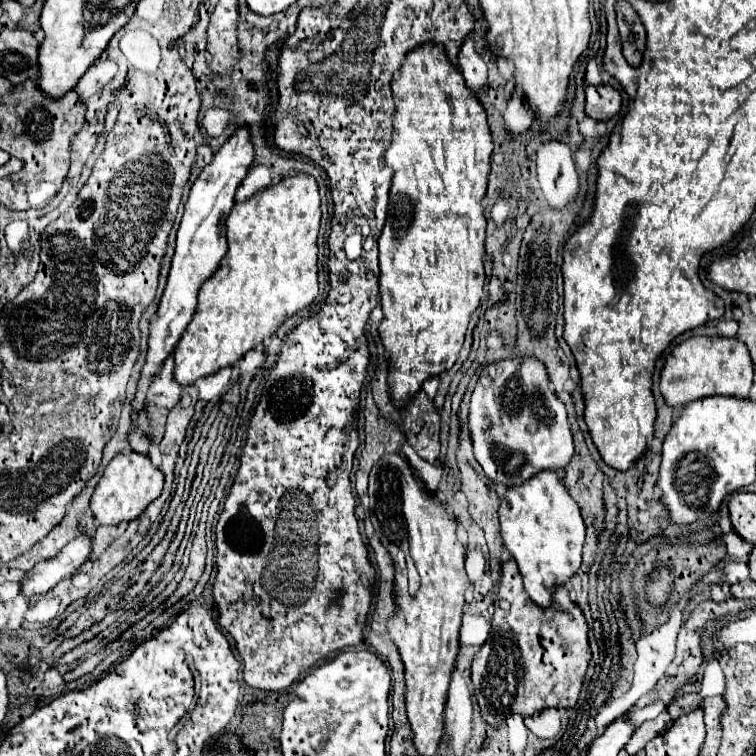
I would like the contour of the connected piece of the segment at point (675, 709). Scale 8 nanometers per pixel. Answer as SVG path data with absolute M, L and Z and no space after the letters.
M685 694L685 696L675 698L675 700L669 704L667 712L669 712L669 716L671 716L673 720L677 720L679 716L685 716L685 714L693 712L693 710L699 708L701 704L703 704L703 698L701 698L699 694Z

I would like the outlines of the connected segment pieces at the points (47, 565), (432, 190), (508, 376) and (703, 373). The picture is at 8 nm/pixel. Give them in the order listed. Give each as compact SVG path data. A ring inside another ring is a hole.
M79 534L75 540L71 540L57 556L37 562L23 578L23 594L35 596L45 594L51 590L57 582L71 578L81 564L89 558L93 552L93 538L87 534Z
M425 42L415 46L411 52L407 52L401 68L393 74L391 80L391 92L395 100L395 114L393 114L393 140L389 150L385 152L385 164L393 168L393 182L391 182L391 192L389 192L389 210L387 210L387 222L379 238L379 268L381 268L381 280L379 280L379 290L381 290L381 308L383 308L383 322L379 326L379 336L383 340L385 350L389 352L391 358L391 392L395 406L403 406L413 392L421 390L421 384L425 382L425 376L439 376L441 372L449 370L453 362L459 356L459 350L463 346L465 330L469 324L469 318L473 310L477 308L481 300L481 290L485 282L485 272L483 272L483 256L485 256L485 216L483 216L483 206L481 200L487 190L487 176L489 176L489 160L493 152L493 140L487 124L487 114L479 98L467 88L465 78L461 70L449 62L447 52L443 44L435 42Z
M511 358L489 364L475 386L469 404L469 426L473 438L473 450L477 462L483 466L483 472L489 480L503 484L507 488L521 486L529 478L537 476L543 470L559 472L565 470L573 456L573 436L567 422L567 412L563 402L551 390L551 382L543 364L535 358Z
M693 336L677 344L665 358L661 370L661 394L673 410L685 408L689 402L709 396L733 396L749 400L749 388L753 382L753 362L743 342L737 338L707 338Z

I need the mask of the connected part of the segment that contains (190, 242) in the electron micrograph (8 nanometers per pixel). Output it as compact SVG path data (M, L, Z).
M245 124L219 148L213 162L203 168L203 172L191 186L191 194L185 202L185 212L183 212L183 218L177 230L177 246L175 246L173 262L171 262L169 280L167 280L163 298L159 302L157 320L151 320L151 328L149 328L151 330L149 332L149 354L147 354L147 364L141 374L137 394L135 394L135 402L133 402L135 412L143 408L145 392L147 392L147 386L153 374L157 374L161 362L173 352L173 348L179 342L179 336L183 334L185 326L191 322L191 316L197 304L197 290L201 288L203 280L207 280L207 276L213 274L215 266L225 256L225 250L227 250L225 220L235 204L235 192L239 184L243 182L243 178L247 176L253 164L253 158L255 158L255 148L251 142L251 130Z

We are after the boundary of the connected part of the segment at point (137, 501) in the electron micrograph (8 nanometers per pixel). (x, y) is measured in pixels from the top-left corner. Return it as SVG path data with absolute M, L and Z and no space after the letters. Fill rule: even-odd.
M135 450L119 452L119 456L115 456L109 462L99 484L95 486L95 492L91 498L91 512L101 524L117 526L123 520L127 522L135 520L149 506L149 502L153 502L161 494L163 482L165 482L163 472L151 464L149 456L139 454Z

